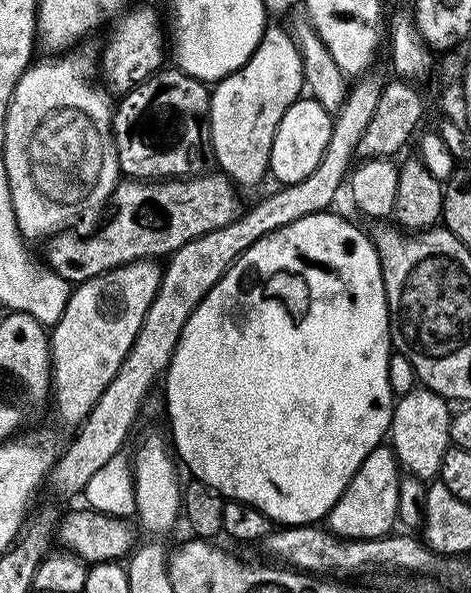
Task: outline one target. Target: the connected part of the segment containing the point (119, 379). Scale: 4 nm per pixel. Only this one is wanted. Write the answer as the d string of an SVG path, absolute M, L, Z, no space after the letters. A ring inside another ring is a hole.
M366 73L360 76L354 82L357 84L354 87L352 84L348 88L345 103L333 115L331 141L327 141L327 149L323 153L319 165L309 176L298 183L282 186L277 189L281 191L267 196L266 199L259 200L250 211L242 210L236 219L232 219L230 223L223 225L223 229L211 229L211 233L203 233L199 237L187 241L187 245L183 245L179 250L168 256L161 272L161 284L155 293L155 301L151 301L151 309L147 309L147 317L143 317L143 325L139 325L135 345L131 345L131 349L127 353L123 365L119 365L119 373L115 373L111 385L107 385L107 389L99 397L99 401L95 401L91 413L76 432L76 435L78 435L73 443L62 456L60 454L54 460L52 470L46 475L45 485L47 489L49 487L55 494L67 499L75 496L78 498L84 492L91 477L95 475L96 470L103 469L103 466L107 465L108 461L116 458L122 452L120 449L139 415L141 405L144 403L149 389L152 387L153 382L156 379L158 382L169 369L169 362L175 353L175 345L179 345L179 337L183 333L183 325L187 325L187 317L191 317L191 313L195 313L199 301L203 301L203 297L207 297L207 293L211 293L211 289L219 281L219 277L223 277L223 273L227 273L227 269L245 250L251 245L255 245L255 241L263 238L268 231L283 229L283 225L291 225L291 221L299 221L308 215L317 215L320 211L330 210L334 206L332 204L333 198L340 191L342 194L347 183L347 176L354 164L359 137L363 137L367 125L371 122L371 117L375 117L375 105L379 105L379 93L383 93L385 88L386 80L384 78L380 79L379 76L373 74Z

